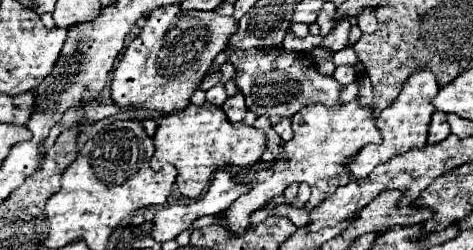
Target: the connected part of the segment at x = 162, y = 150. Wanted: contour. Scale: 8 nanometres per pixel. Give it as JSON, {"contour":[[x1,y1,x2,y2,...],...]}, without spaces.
{"contour":[[205,102,201,106,189,104,183,112,173,112,171,116,163,116,163,120,159,120,159,128,153,136,153,144,155,144,155,154,151,158,151,168,161,170,163,164,173,164,177,168,179,192,185,198,195,200,207,190,207,186,209,186,209,182,217,170,221,170,225,166,253,166,253,164,257,164,261,160,263,150,265,150,265,136,257,128,245,126,243,122,231,124,219,106]]}

